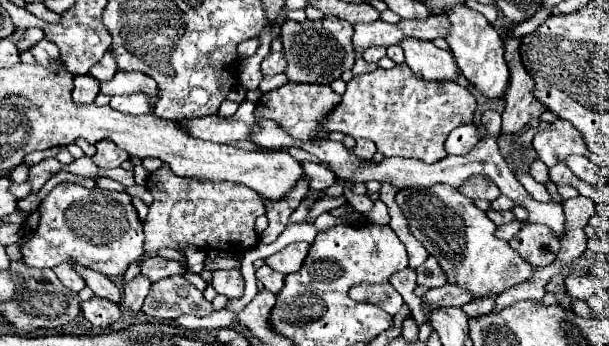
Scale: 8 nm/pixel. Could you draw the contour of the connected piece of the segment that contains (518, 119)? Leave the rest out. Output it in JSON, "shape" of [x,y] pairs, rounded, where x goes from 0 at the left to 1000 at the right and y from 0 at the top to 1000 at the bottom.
{"shape":[[[831,107],[828,130],[831,130],[828,171],[831,171],[831,188],[837,199],[837,234],[834,234],[834,251],[828,263],[831,315],[824,327],[824,384],[844,390],[870,344],[890,332],[897,321],[897,309],[870,275],[877,246],[874,246],[874,223],[864,211],[857,176],[854,176],[854,153],[851,153],[854,113]]]}

